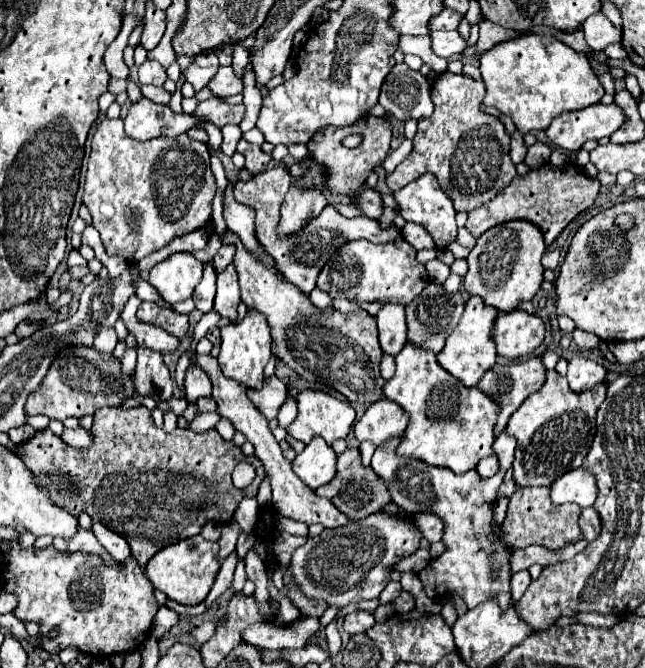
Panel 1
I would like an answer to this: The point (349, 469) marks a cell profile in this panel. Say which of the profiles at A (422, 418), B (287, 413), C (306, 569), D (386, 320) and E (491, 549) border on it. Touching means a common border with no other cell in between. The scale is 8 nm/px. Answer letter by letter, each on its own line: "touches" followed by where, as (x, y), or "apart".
A: apart
B: apart
C: touches (364, 517)
D: apart
E: touches (382, 483)

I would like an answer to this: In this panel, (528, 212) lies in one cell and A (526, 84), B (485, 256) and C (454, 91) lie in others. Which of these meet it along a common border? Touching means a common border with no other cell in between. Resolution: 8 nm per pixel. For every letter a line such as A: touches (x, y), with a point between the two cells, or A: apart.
A: apart
B: touches (519, 218)
C: touches (494, 196)

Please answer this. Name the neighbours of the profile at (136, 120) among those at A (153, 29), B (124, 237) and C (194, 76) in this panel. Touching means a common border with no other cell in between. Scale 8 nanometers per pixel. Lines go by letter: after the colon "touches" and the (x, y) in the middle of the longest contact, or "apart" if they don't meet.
A: apart
B: touches (150, 138)
C: apart

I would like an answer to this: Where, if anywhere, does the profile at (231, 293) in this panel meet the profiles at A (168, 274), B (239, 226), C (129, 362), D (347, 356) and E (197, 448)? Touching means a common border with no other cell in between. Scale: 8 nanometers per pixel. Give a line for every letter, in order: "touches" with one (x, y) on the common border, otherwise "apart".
A: apart
B: apart
C: apart
D: touches (238, 281)
E: apart

